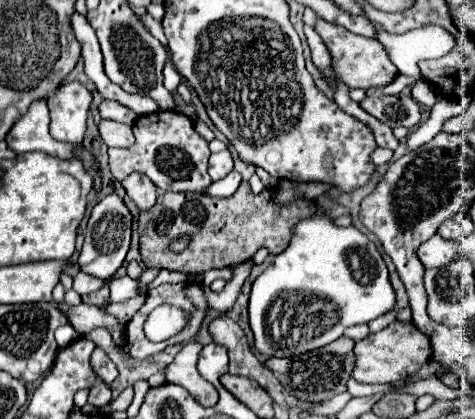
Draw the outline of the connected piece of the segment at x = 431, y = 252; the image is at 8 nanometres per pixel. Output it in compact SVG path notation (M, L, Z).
M435 234L425 244L421 244L417 254L425 268L439 268L457 260L457 246L451 240L445 240Z

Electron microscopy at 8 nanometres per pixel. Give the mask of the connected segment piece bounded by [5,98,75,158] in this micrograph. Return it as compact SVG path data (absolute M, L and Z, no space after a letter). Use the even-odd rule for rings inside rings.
M47 98L35 100L29 106L27 114L23 114L13 124L13 128L9 130L5 140L7 140L9 148L15 150L17 154L43 150L45 154L51 154L51 156L57 156L57 158L75 158L75 154L73 154L75 144L57 142L50 134L49 124Z

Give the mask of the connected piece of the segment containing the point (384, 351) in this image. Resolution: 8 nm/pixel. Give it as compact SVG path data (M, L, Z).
M391 322L387 328L379 332L371 332L367 338L355 344L355 366L351 376L365 384L387 384L391 380L401 380L411 376L411 372L419 370L425 360L433 354L429 338L419 332L411 322Z

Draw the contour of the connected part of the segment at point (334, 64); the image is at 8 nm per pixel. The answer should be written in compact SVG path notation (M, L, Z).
M317 20L315 30L323 38L325 46L331 52L331 70L335 72L337 80L341 80L345 86L349 86L349 88L381 88L395 80L397 68L389 60L383 44L379 44L377 40L361 38L361 36L351 34L349 30L341 28L337 24L329 24L325 20Z

